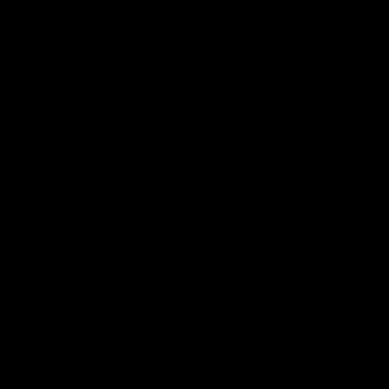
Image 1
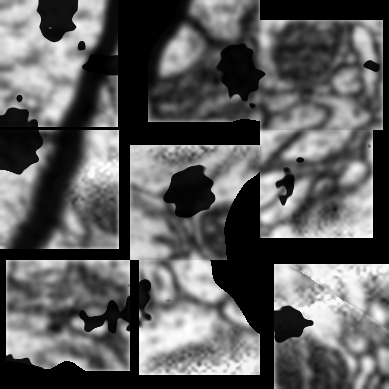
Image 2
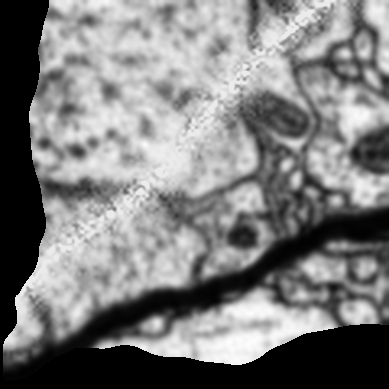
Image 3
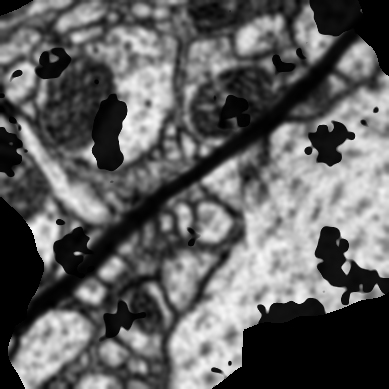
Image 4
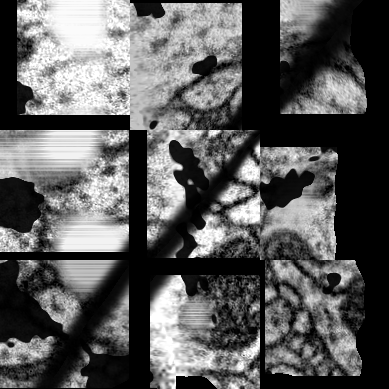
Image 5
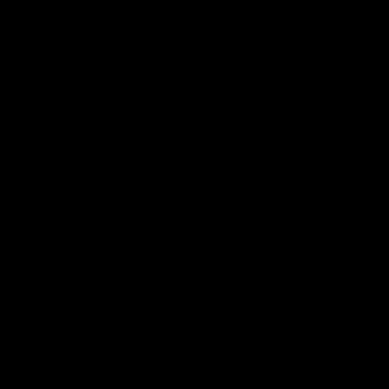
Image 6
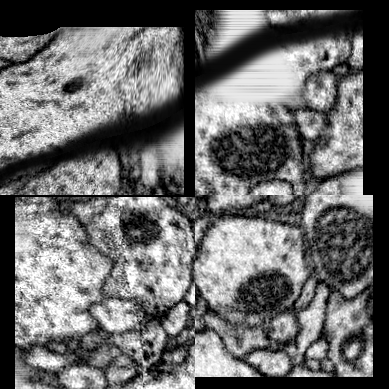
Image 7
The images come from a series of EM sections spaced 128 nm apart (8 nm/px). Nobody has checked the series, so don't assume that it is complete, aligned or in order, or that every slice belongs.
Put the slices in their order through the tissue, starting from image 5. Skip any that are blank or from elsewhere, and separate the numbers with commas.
5, 4, 2, 7, 3

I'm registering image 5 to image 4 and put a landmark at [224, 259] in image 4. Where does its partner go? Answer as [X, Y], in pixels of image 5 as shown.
[177, 87]

